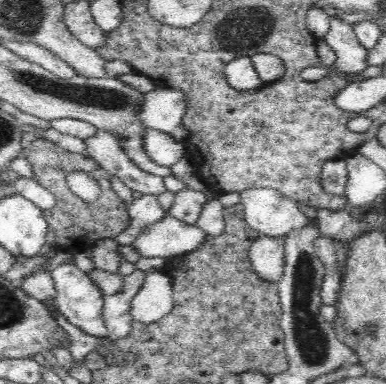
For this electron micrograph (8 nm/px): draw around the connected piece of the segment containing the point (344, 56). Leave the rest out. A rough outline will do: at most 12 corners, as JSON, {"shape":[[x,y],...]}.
{"shape":[[331,19],[324,41],[336,53],[330,66],[303,68],[316,82],[329,73],[358,73],[368,51],[353,26]]}

